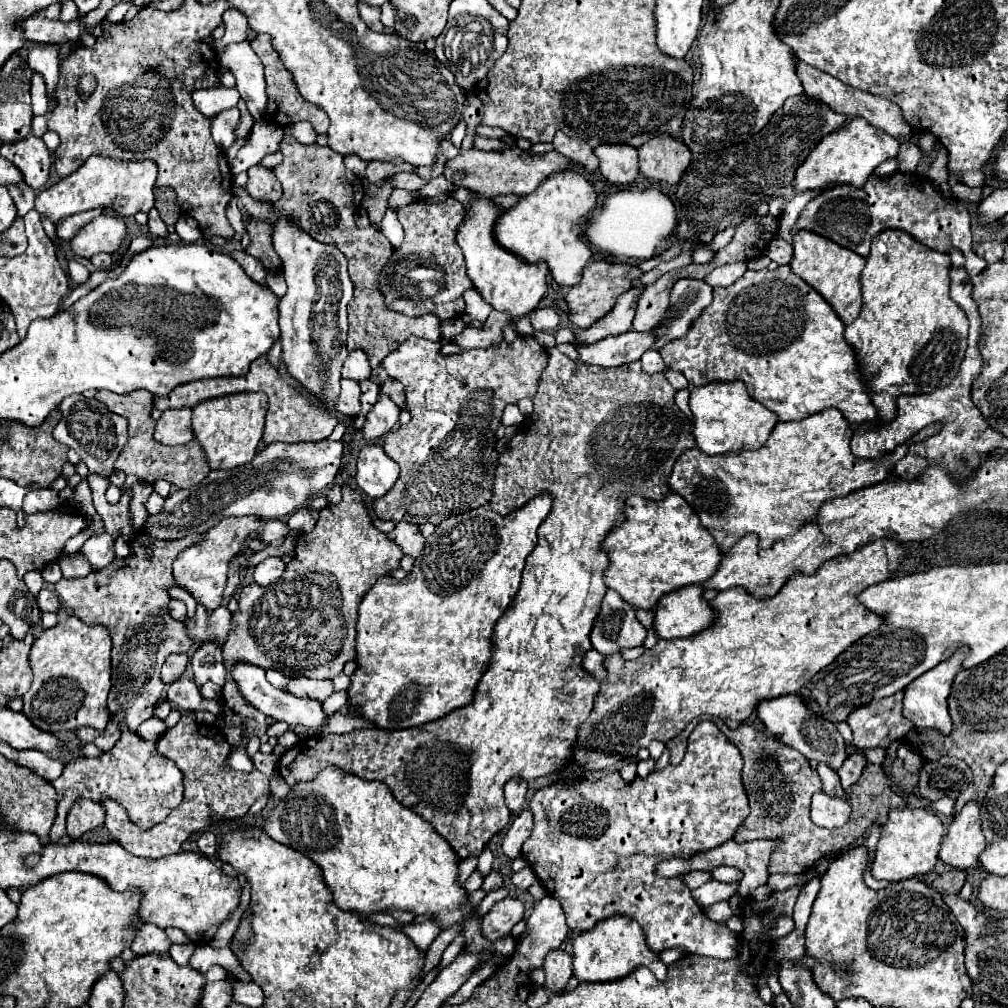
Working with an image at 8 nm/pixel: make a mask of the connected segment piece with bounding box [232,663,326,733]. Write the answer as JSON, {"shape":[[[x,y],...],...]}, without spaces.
{"shape":[[[234,663],[232,681],[236,683],[236,687],[242,693],[242,697],[246,699],[246,703],[256,707],[260,713],[264,713],[268,717],[274,717],[276,721],[286,721],[288,725],[304,725],[312,733],[320,733],[320,729],[324,725],[324,717],[326,717],[324,711],[322,711],[320,701],[298,699],[294,695],[288,695],[288,693],[272,687],[264,677],[264,669],[256,667],[256,665],[250,665],[250,663]]]}

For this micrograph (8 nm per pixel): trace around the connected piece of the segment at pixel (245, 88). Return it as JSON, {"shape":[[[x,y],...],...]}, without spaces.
{"shape":[[[248,41],[232,43],[220,55],[220,63],[232,71],[236,77],[236,89],[246,101],[250,115],[254,119],[262,119],[262,111],[266,109],[266,85],[264,85],[264,67],[258,55],[252,51]]]}

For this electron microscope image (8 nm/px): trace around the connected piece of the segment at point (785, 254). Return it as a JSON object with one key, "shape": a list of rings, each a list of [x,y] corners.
{"shape":[[[774,237],[768,243],[768,257],[772,261],[776,261],[778,265],[790,263],[790,255],[792,255],[792,245],[788,241],[784,241],[782,237]]]}

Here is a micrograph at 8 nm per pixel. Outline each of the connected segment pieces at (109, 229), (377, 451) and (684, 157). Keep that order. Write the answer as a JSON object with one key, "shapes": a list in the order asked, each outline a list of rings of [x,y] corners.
{"shapes":[[[[98,215],[74,235],[70,247],[76,257],[90,259],[96,253],[116,253],[124,243],[126,243],[124,219],[112,215]]],[[[366,445],[358,455],[356,483],[370,497],[380,499],[396,483],[400,467],[392,461],[380,445]]],[[[660,135],[644,143],[638,149],[638,157],[640,157],[640,173],[644,177],[654,179],[658,183],[676,185],[684,169],[690,165],[692,153],[682,141],[670,135]]]]}

